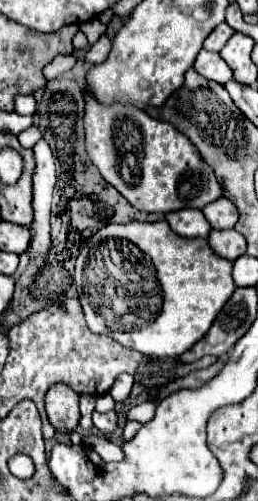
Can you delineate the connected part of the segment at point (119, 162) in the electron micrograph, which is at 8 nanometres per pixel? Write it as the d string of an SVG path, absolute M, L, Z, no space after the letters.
M84 94L86 100L86 116L84 116L84 132L86 132L86 150L94 166L100 170L102 178L112 184L134 208L142 212L174 212L182 208L204 208L208 202L214 202L222 196L222 188L214 178L214 172L202 156L198 154L196 146L174 126L150 118L144 110L136 110L136 106L102 106L94 102L92 96Z

